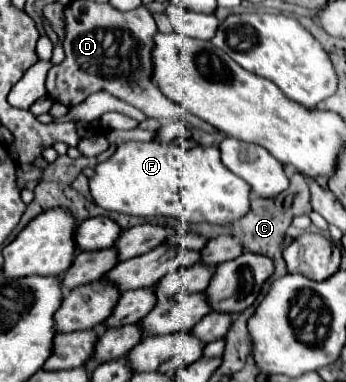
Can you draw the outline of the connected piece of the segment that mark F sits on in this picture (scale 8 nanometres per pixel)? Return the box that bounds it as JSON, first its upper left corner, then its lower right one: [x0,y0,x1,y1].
[89,142,251,224]

